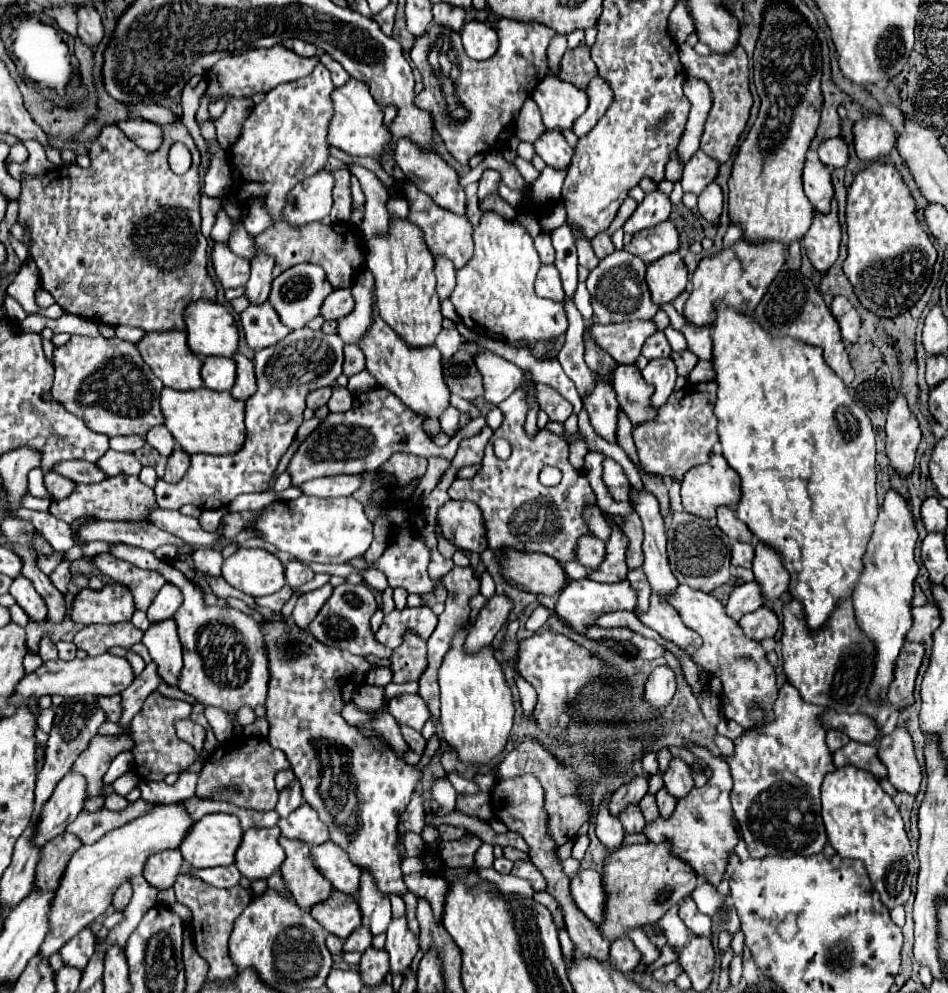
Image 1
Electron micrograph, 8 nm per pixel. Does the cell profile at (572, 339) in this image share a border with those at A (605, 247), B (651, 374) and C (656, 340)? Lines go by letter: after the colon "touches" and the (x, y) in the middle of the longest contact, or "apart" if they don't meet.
A: apart
B: apart
C: apart

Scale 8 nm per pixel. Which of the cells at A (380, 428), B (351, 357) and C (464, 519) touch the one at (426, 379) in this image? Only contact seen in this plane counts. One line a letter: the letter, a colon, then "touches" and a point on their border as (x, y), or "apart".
A: touches (401, 400)
B: touches (363, 354)
C: apart

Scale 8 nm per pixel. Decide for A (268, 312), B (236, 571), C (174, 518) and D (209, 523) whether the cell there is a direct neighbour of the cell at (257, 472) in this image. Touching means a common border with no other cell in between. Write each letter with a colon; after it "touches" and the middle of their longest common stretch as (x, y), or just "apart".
A: touches (274, 343)
B: apart
C: touches (168, 508)
D: touches (215, 507)

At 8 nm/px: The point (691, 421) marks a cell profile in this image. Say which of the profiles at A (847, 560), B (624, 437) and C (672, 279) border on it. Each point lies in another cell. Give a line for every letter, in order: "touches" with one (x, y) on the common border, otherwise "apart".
A: touches (713, 409)
B: touches (635, 446)
C: apart

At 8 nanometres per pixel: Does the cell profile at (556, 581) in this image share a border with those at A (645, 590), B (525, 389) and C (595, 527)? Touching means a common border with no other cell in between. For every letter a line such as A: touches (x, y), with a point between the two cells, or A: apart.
A: apart
B: touches (531, 552)
C: apart

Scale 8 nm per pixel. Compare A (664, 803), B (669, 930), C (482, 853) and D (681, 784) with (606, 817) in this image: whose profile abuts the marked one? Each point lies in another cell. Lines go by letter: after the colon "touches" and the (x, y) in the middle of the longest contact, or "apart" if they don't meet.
A: apart
B: apart
C: apart
D: apart

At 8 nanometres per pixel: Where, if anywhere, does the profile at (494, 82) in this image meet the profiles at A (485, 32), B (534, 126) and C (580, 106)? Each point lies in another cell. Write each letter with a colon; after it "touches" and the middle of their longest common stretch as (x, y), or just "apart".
A: touches (474, 58)
B: touches (523, 103)
C: touches (536, 84)

